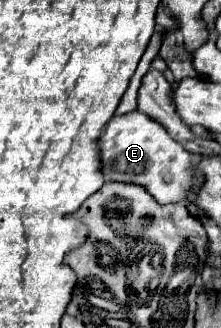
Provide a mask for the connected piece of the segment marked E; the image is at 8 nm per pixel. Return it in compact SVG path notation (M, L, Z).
M138 110L112 117L100 136L100 156L108 180L144 186L158 204L186 204L190 208L192 194L204 182L204 174L196 168L196 156L176 142L162 124Z

